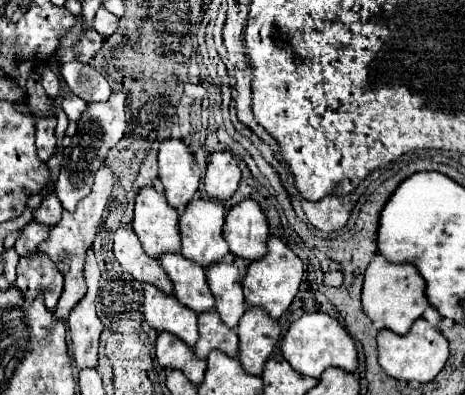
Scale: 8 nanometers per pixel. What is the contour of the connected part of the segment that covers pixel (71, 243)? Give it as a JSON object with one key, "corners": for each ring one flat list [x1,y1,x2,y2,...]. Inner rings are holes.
{"corners":[[100,167,98,173,96,173,92,193,78,203,78,209,74,213,64,211,60,223,50,227,48,239,38,245,38,253,48,255,54,261,54,265,60,269,60,273,64,275,64,291,62,291,62,297,60,297,60,301,56,305,56,311,54,311,54,317,58,317,60,321,66,321,66,317,70,315,70,309,74,309,74,305,86,295,84,259,86,259,86,253,92,247,96,231,100,227,100,219,102,219,102,213,106,209,106,203,108,203,110,191,112,191,112,183,114,183,112,171,108,167]]}

